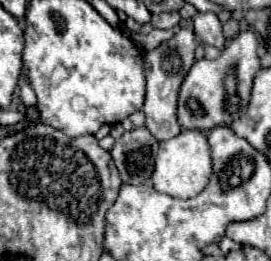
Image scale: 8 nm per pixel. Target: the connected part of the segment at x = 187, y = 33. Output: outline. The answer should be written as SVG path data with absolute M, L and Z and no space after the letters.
M182 27L172 39L164 41L158 49L148 51L144 55L144 69L146 69L146 101L144 101L144 115L146 115L146 129L158 139L166 141L176 137L182 127L178 127L178 87L186 77L186 71L194 65L194 49L196 39L190 27Z

